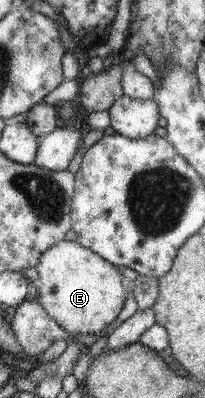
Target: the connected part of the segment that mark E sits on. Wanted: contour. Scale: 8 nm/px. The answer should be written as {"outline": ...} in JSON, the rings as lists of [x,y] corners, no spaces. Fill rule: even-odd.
{"outline":[[[59,241],[39,257],[34,266],[37,272],[36,293],[42,309],[67,334],[95,335],[111,323],[121,311],[125,291],[119,283],[119,273],[110,262],[73,241]]]}

